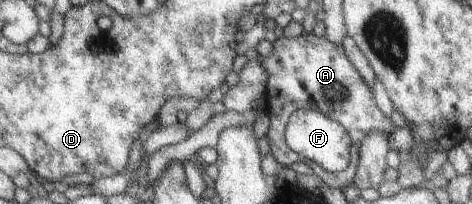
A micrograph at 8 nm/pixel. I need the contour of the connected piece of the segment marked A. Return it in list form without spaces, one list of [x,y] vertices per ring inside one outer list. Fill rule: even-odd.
[[[302,32],[297,37],[276,38],[273,52],[265,58],[259,58],[259,64],[265,72],[266,95],[265,113],[269,119],[269,126],[264,136],[271,154],[271,158],[281,166],[287,167],[293,162],[302,162],[312,169],[313,174],[331,188],[342,188],[351,184],[358,161],[360,142],[369,132],[385,132],[389,135],[396,130],[389,116],[385,116],[375,104],[372,90],[351,63],[345,58],[341,46],[331,44],[324,36],[317,37],[313,33]],[[309,109],[320,112],[323,116],[334,120],[345,129],[350,138],[350,156],[347,166],[340,171],[327,172],[319,168],[314,162],[295,154],[283,142],[285,122],[291,110]]]

